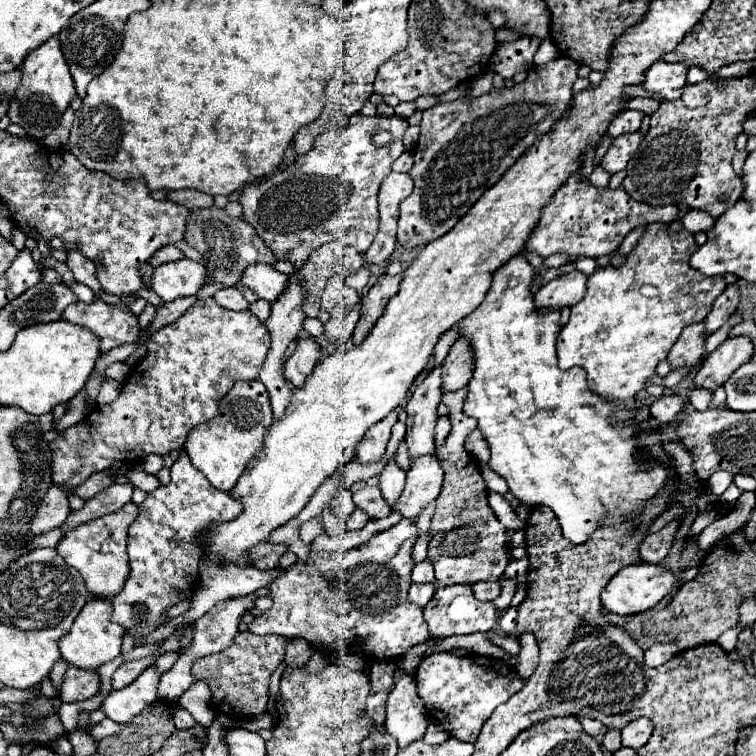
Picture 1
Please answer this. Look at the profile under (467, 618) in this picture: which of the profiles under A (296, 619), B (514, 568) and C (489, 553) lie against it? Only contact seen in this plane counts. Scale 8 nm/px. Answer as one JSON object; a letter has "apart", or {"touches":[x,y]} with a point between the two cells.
{"A":{"touches":[426,622]},"B":"apart","C":{"touches":[455,583]}}

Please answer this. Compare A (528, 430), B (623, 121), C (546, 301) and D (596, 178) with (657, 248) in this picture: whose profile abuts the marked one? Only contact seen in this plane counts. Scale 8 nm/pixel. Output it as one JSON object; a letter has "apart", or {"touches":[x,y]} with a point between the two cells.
{"A":{"touches":[585,375]},"B":"apart","C":{"touches":[584,294]},"D":"apart"}

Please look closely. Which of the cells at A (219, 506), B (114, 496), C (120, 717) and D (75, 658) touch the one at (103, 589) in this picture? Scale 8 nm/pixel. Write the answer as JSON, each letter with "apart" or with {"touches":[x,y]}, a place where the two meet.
{"A":{"touches":[127,554]},"B":{"touches":[97,518]},"C":"apart","D":{"touches":[100,598]}}

